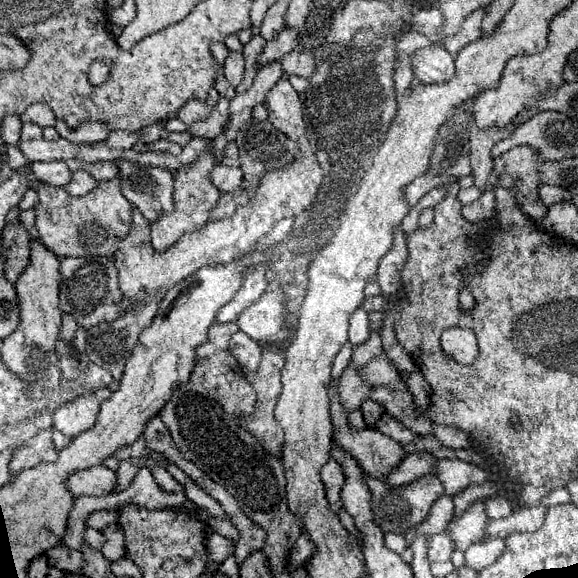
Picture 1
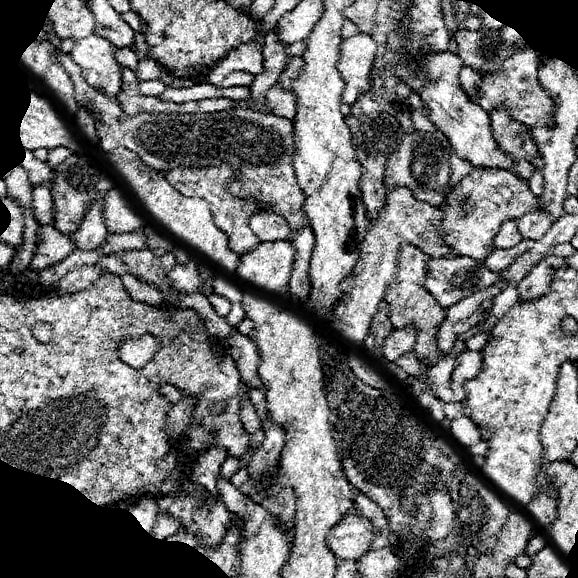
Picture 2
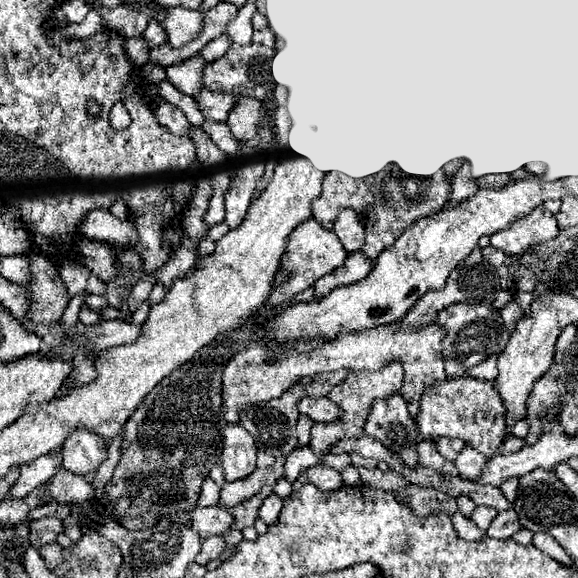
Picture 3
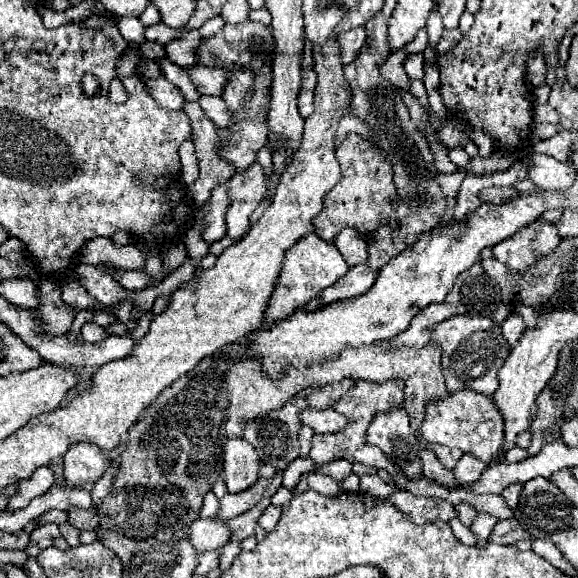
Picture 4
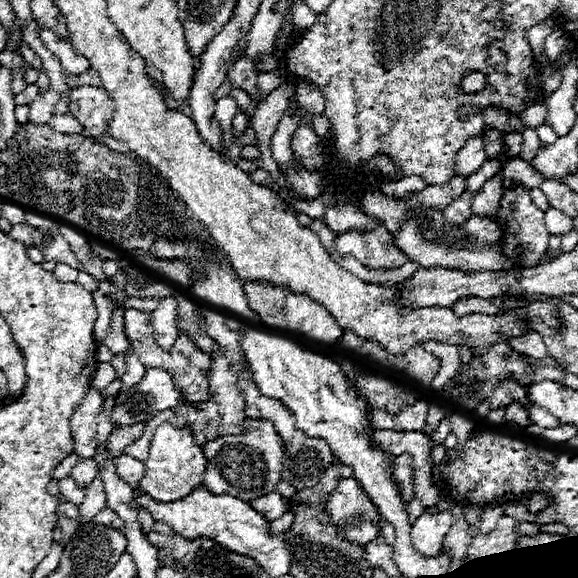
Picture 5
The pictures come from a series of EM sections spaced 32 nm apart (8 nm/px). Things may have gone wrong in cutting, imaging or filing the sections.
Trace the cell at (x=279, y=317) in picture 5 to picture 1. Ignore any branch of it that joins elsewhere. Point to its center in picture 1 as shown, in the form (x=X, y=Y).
(x=262, y=320)

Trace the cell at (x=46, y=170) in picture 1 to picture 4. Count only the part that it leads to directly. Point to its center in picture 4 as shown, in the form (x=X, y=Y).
(x=469, y=470)

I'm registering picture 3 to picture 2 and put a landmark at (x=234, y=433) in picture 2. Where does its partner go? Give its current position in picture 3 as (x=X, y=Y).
(x=118, y=290)

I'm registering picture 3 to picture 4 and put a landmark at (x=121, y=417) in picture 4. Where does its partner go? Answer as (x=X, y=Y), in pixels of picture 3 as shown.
(x=120, y=406)

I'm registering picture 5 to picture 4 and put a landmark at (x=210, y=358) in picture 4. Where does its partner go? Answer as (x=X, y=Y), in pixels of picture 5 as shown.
(x=206, y=234)

